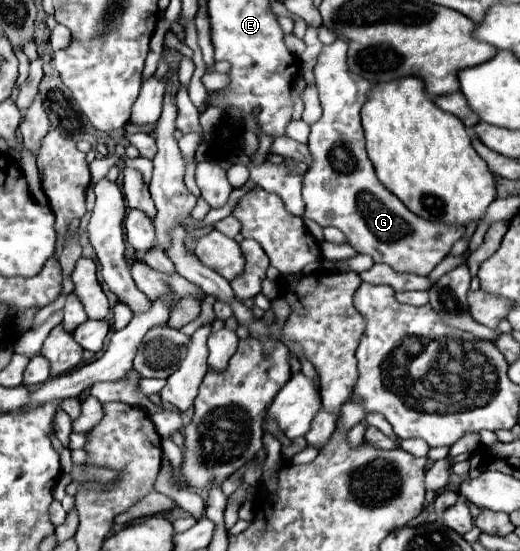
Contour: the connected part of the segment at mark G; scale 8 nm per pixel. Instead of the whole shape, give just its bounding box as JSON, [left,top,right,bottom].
[302,39,466,275]

